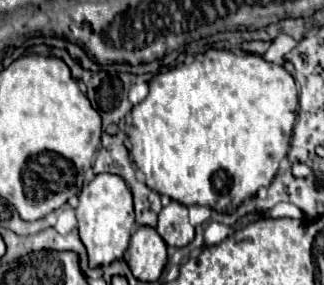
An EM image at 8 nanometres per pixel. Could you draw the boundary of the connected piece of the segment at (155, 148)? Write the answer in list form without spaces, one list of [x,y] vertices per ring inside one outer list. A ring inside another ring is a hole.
[[[210,49],[203,54],[187,56],[187,58],[189,59],[186,59],[180,66],[163,70],[157,77],[153,77],[149,83],[149,95],[145,97],[145,101],[141,101],[139,105],[133,107],[133,111],[131,111],[133,121],[129,125],[131,131],[127,133],[129,141],[131,141],[131,159],[135,161],[137,169],[143,171],[145,183],[149,189],[155,189],[161,195],[169,195],[171,199],[175,199],[183,205],[205,205],[219,213],[233,213],[241,205],[243,199],[253,197],[261,187],[267,187],[273,181],[273,177],[279,169],[279,161],[287,155],[291,131],[295,125],[295,109],[299,105],[299,101],[297,101],[298,88],[295,87],[295,79],[285,71],[285,67],[269,63],[261,55],[254,53]]]

